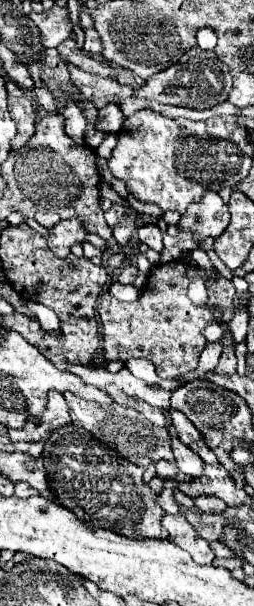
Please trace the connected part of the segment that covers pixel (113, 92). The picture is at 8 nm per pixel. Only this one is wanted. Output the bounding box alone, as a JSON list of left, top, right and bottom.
[69,64,135,98]

